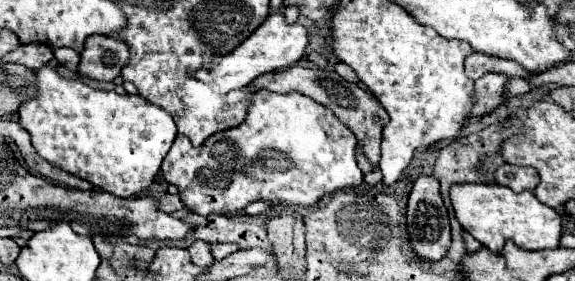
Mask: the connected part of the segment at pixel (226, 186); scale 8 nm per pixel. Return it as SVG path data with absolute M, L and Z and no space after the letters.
M260 90L252 96L248 116L240 126L212 134L200 148L194 148L186 136L178 134L162 162L162 176L168 184L178 188L178 196L182 198L184 208L204 216L232 214L242 210L248 202L256 200L314 206L322 196L362 184L362 172L356 166L354 148L356 136L326 106L298 92L276 94Z

